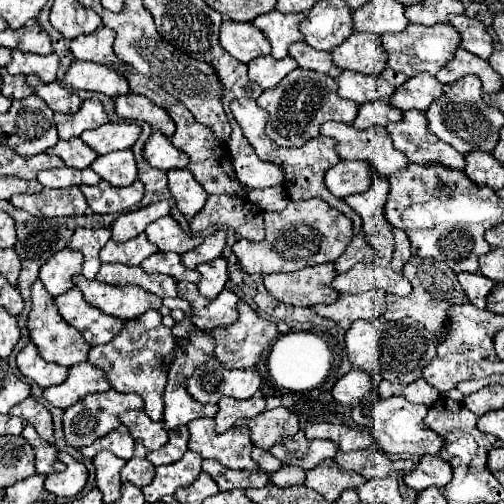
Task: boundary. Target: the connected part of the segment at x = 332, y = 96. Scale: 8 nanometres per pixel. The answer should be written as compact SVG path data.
M296 68L290 72L276 88L264 90L262 96L256 100L260 108L268 112L268 124L266 124L266 134L280 146L288 148L300 148L312 138L320 136L320 126L328 120L334 122L352 122L358 114L358 106L352 100L338 98L336 94L336 82L334 78L326 74L318 74L312 70Z

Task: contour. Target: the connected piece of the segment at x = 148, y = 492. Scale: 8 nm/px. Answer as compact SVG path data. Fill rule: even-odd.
M186 452L178 462L158 466L154 480L142 488L146 502L156 502L162 496L174 494L178 488L188 488L202 472L200 464L202 458L198 456L198 452Z

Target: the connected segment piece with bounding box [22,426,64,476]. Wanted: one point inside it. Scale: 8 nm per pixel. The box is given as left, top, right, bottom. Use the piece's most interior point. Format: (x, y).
(46, 462)

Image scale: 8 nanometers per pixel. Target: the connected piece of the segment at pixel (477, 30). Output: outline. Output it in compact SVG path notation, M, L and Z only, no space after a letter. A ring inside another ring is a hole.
M454 14L454 16L450 16L448 22L460 32L460 36L462 36L462 44L460 46L464 50L468 50L474 56L484 58L484 60L490 58L490 52L494 50L494 46L492 46L490 34L488 34L488 30L486 30L486 26L482 22L472 20L472 18L464 16L464 14L462 16Z

